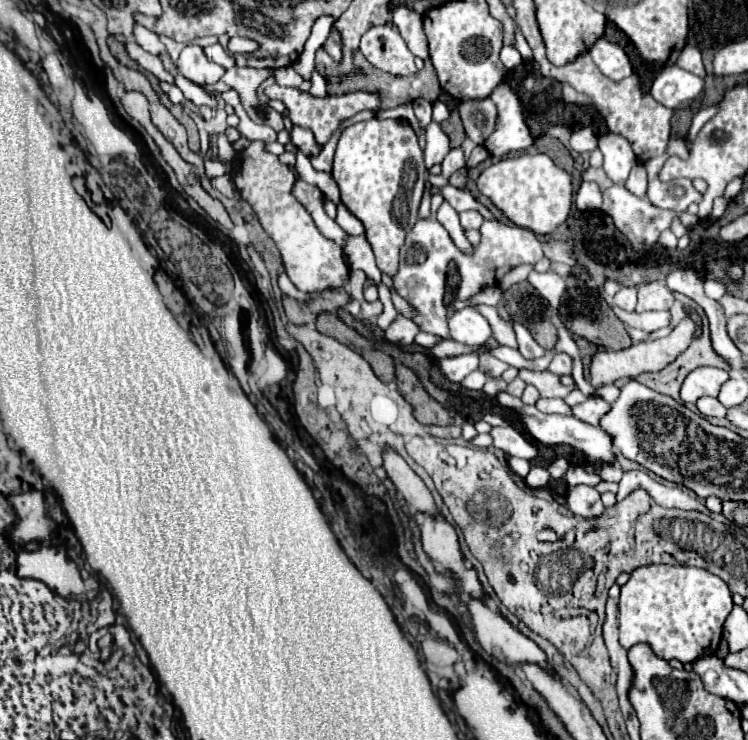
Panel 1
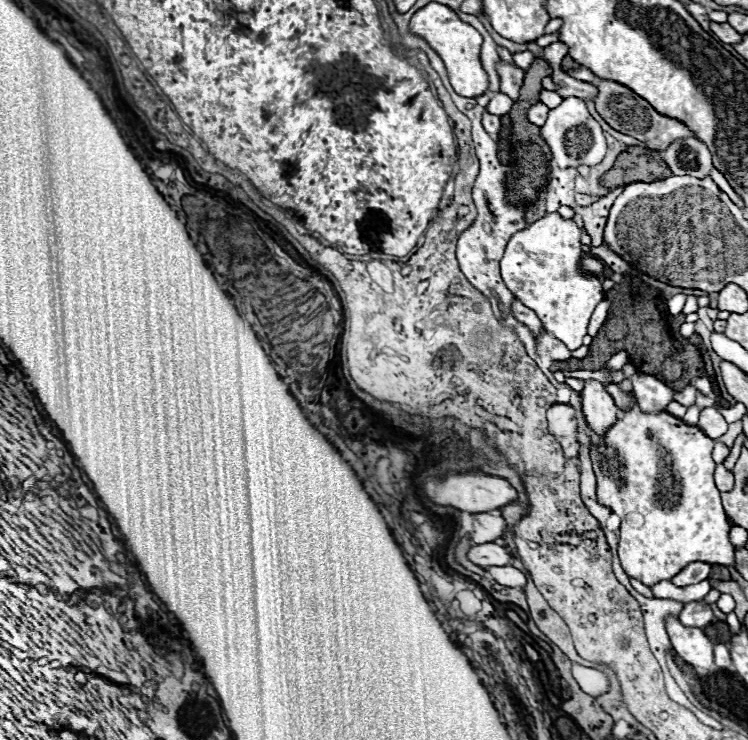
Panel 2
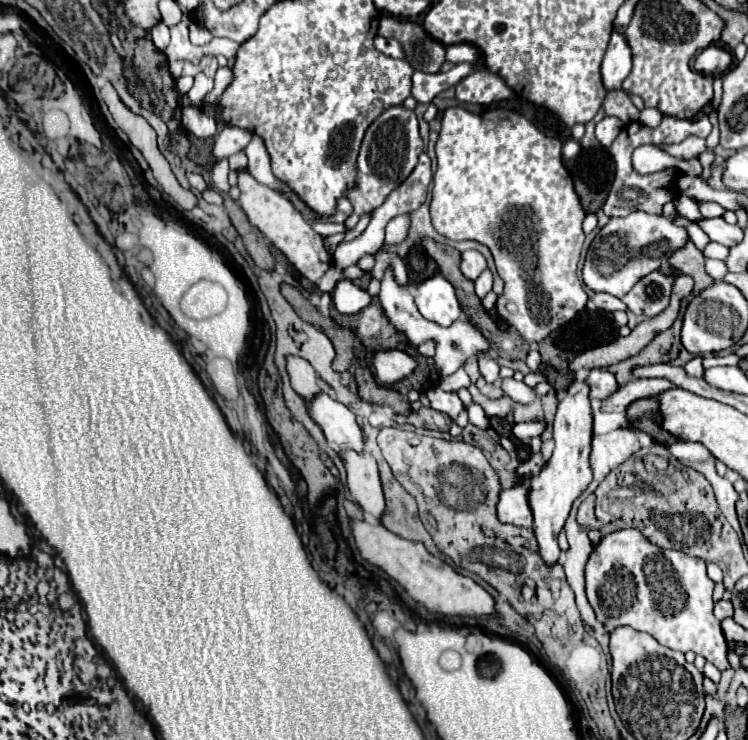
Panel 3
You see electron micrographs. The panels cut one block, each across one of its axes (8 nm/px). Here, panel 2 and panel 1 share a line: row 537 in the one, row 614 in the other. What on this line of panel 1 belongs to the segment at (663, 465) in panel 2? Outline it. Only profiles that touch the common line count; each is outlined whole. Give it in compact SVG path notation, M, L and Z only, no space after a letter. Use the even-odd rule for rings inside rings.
M670 564L638 566L620 594L620 644L630 648L646 642L660 658L676 658L682 664L714 656L732 606L726 582L708 570Z

